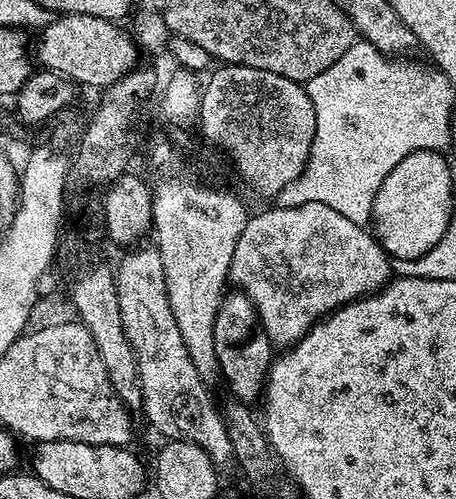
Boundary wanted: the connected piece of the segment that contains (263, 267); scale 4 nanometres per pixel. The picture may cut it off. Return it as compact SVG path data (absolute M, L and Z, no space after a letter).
M308 203L301 207L275 207L261 214L253 213L238 237L228 276L231 285L236 285L233 287L254 304L260 328L273 347L287 348L302 340L321 318L381 290L393 274L393 263L363 225L348 220L325 204Z

